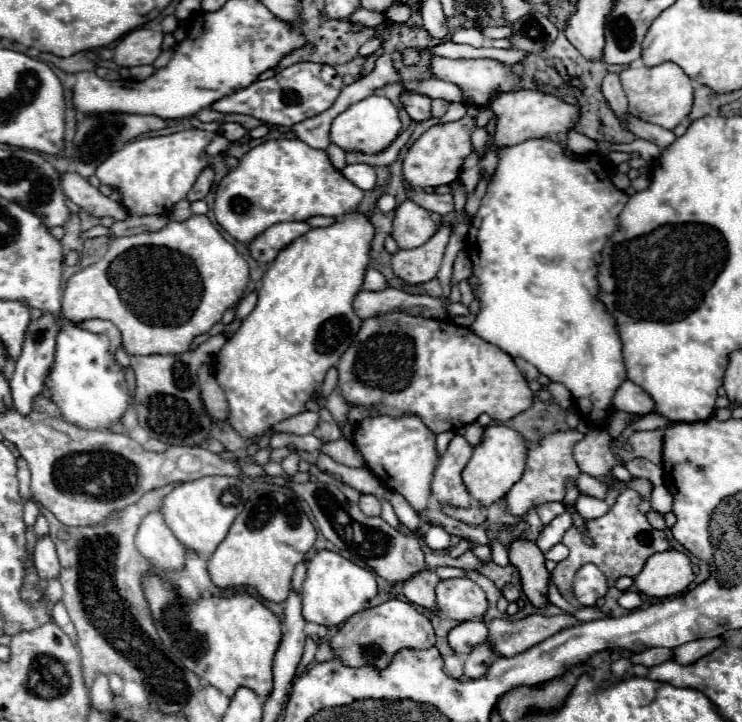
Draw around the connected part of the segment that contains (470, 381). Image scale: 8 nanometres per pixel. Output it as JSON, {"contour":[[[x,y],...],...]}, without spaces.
{"contour":[[[392,310],[362,320],[358,334],[338,362],[338,388],[350,406],[368,408],[370,416],[400,418],[406,414],[418,416],[430,432],[442,434],[476,422],[480,414],[488,414],[496,422],[510,420],[512,416],[528,410],[534,394],[514,360],[476,336],[468,326],[424,316],[410,316],[402,310]]]}

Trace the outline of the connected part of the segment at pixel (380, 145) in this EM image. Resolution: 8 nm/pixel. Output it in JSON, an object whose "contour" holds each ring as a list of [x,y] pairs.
{"contour":[[[368,96],[334,118],[330,140],[332,144],[340,146],[344,152],[378,154],[394,142],[394,138],[400,134],[400,128],[402,122],[398,116],[398,108],[392,104],[392,100],[388,100],[386,96]]]}

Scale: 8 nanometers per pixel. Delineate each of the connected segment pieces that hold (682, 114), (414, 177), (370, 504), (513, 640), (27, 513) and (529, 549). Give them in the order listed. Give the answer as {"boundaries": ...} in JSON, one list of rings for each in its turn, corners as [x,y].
{"boundaries":[[[[664,62],[664,64],[652,66],[652,68],[646,68],[646,66],[626,68],[620,74],[620,82],[622,82],[624,94],[630,104],[630,114],[644,120],[644,122],[674,130],[690,114],[692,92],[694,92],[692,80],[674,62]]],[[[464,116],[458,122],[448,122],[448,124],[436,124],[428,132],[424,132],[406,152],[404,162],[402,162],[402,172],[404,180],[412,188],[436,188],[442,184],[452,184],[462,170],[464,158],[472,152],[470,144],[470,134],[476,128],[474,120],[470,116]]],[[[362,494],[358,506],[360,506],[360,510],[362,510],[366,516],[380,516],[380,500],[378,500],[376,496]]],[[[532,614],[524,620],[506,620],[498,618],[488,622],[490,636],[488,640],[492,642],[492,650],[496,656],[508,658],[516,656],[520,652],[526,652],[528,648],[540,644],[548,636],[574,626],[578,620],[570,614],[560,614],[560,616],[542,616],[542,614]]],[[[30,500],[30,502],[26,502],[26,506],[24,506],[24,524],[30,528],[30,526],[34,526],[36,518],[38,518],[38,506],[36,506],[34,500]]],[[[516,540],[508,548],[510,564],[514,564],[522,578],[522,590],[536,608],[548,606],[550,572],[544,566],[544,554],[528,540]]]]}

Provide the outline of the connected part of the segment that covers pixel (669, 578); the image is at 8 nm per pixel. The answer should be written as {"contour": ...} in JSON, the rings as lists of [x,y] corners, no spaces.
{"contour":[[[668,550],[652,554],[644,570],[634,578],[638,592],[652,598],[670,598],[688,590],[694,580],[692,564],[684,552]]]}

